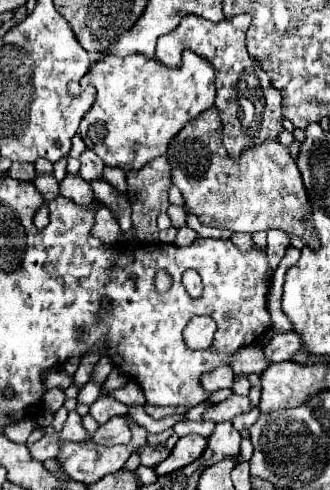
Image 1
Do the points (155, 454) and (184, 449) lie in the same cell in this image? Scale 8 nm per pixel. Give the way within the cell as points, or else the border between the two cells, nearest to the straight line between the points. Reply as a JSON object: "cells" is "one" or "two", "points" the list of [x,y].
{"cells":"two","points":[[153,468],[169,457],[169,454],[171,454],[180,438]]}

